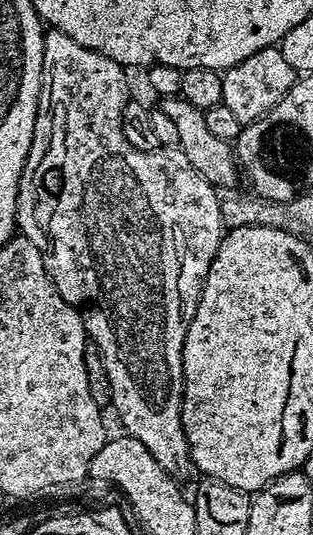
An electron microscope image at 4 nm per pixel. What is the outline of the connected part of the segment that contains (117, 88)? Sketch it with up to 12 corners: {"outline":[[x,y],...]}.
{"outline":[[47,29],[17,229],[183,487],[174,232],[219,191],[124,140],[127,71]]}

